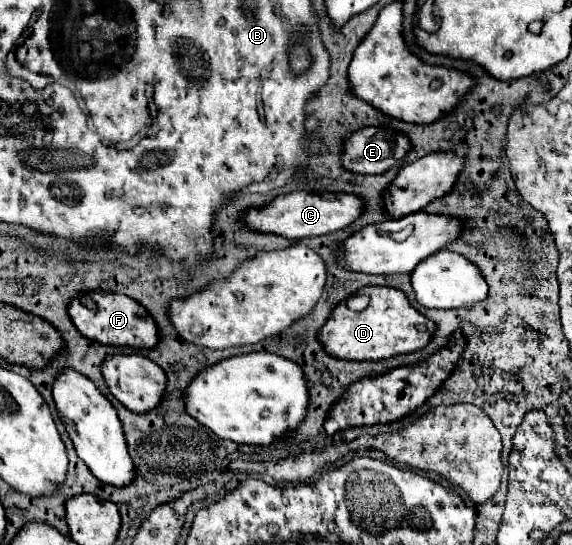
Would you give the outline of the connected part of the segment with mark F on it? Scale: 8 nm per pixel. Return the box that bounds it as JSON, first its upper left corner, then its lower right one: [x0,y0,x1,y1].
[70,292,160,348]

